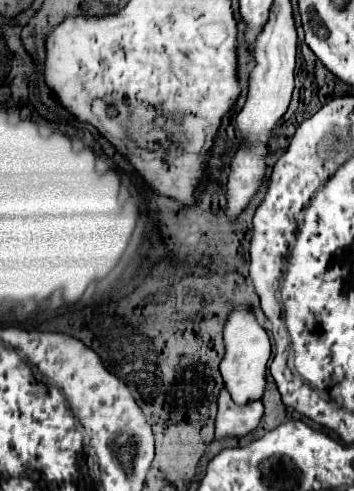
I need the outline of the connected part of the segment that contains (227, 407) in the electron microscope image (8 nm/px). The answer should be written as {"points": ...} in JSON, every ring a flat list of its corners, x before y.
{"points":[[223,387,217,397,217,419,215,419,215,437,227,437,227,435,247,435,253,431,263,415,263,403,261,401,249,401,245,405,237,405,229,391]]}

